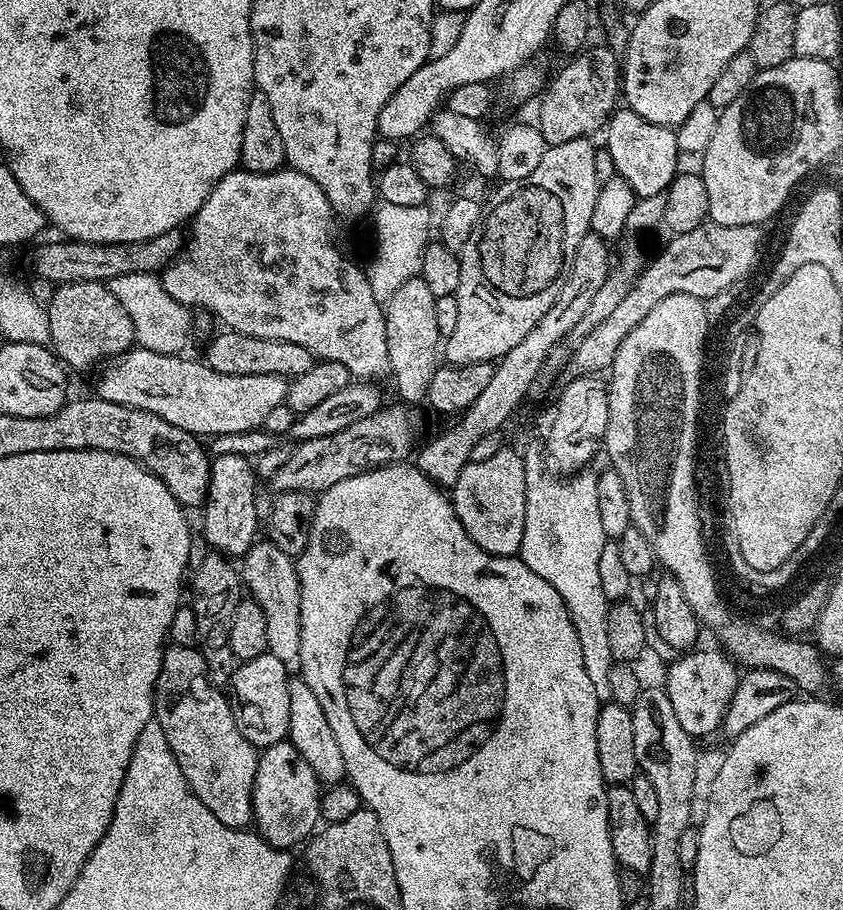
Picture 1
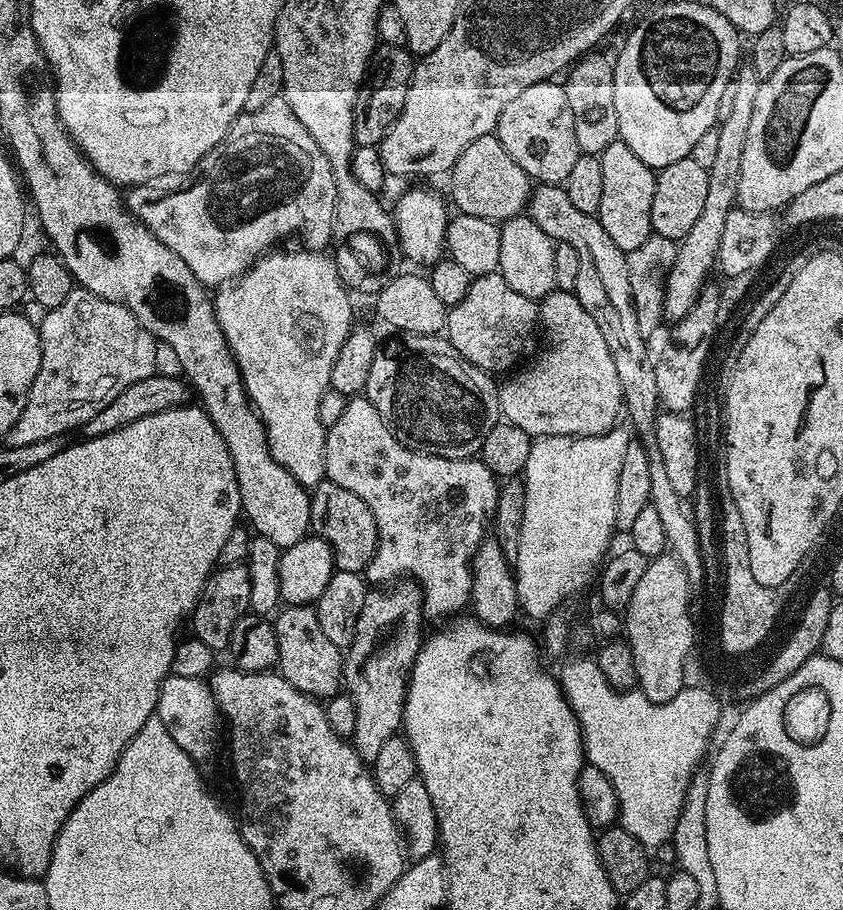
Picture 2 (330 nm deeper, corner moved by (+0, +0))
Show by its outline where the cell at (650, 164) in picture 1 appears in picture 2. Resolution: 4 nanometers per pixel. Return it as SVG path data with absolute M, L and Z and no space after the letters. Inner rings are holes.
M616 139L599 155L602 166L602 198L598 213L602 230L625 254L642 246L649 236L653 235L650 206L654 206L654 186L656 172L630 150L621 139Z

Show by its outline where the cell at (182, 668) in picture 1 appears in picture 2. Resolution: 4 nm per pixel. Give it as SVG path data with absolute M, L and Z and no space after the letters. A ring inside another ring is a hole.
M169 675L160 686L160 700L156 703L155 715L164 723L166 730L170 730L170 738L174 738L174 742L186 750L191 760L203 762L215 754L222 717L211 687L203 679Z

